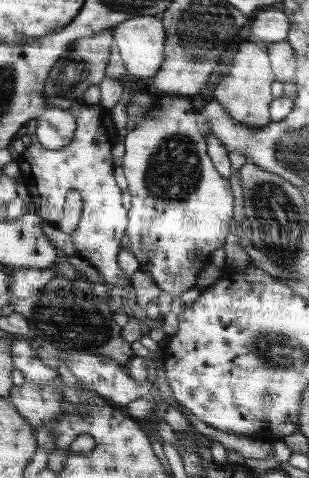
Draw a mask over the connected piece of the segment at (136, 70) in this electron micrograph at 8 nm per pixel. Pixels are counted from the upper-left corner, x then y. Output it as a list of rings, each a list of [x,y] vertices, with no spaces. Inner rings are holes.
[[[137,16],[113,29],[114,45],[120,50],[128,74],[149,78],[159,72],[165,34],[161,22],[154,16]]]

